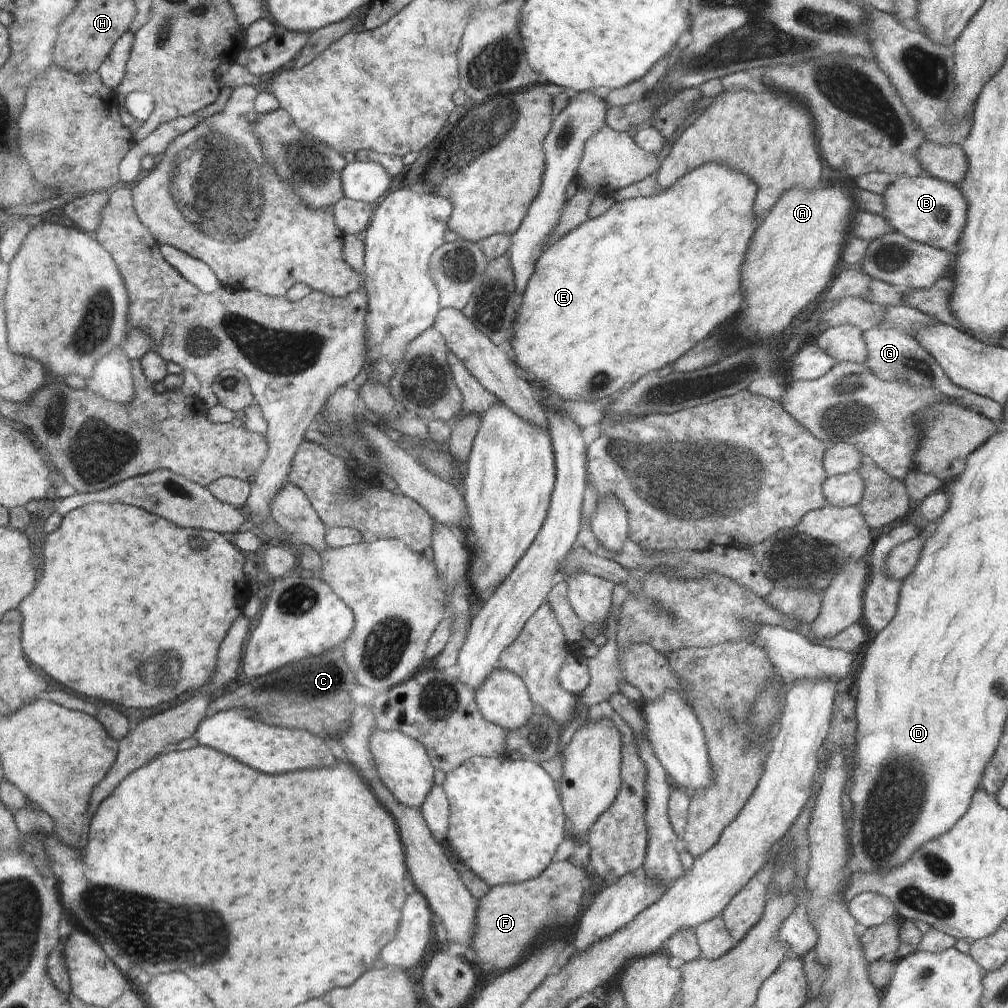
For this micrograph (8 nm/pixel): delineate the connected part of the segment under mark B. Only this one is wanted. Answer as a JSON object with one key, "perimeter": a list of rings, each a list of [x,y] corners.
{"perimeter":[[[926,174],[917,177],[902,175],[885,188],[882,196],[883,216],[894,232],[952,254],[959,249],[957,244],[966,224],[967,204],[958,187]]]}

